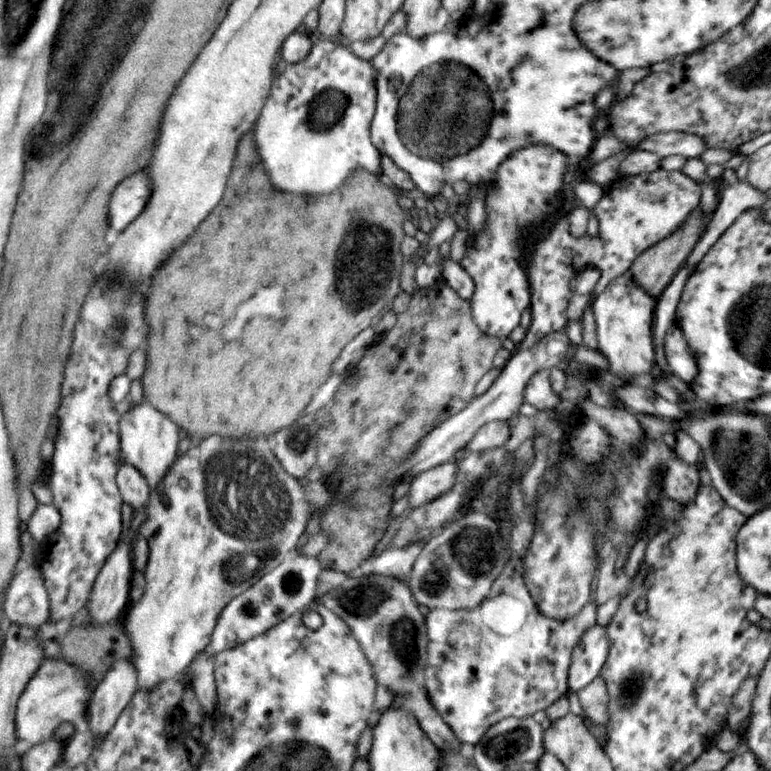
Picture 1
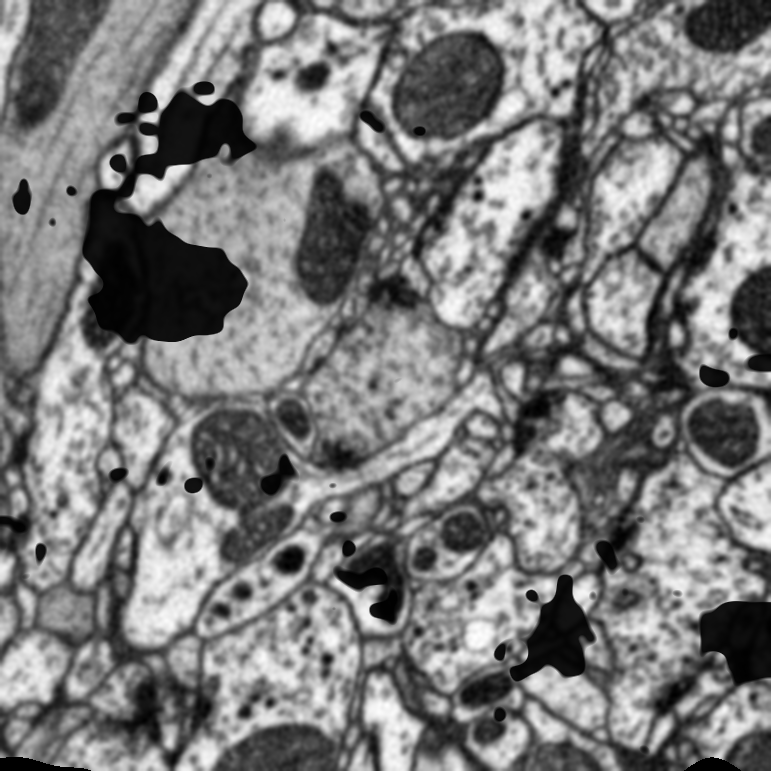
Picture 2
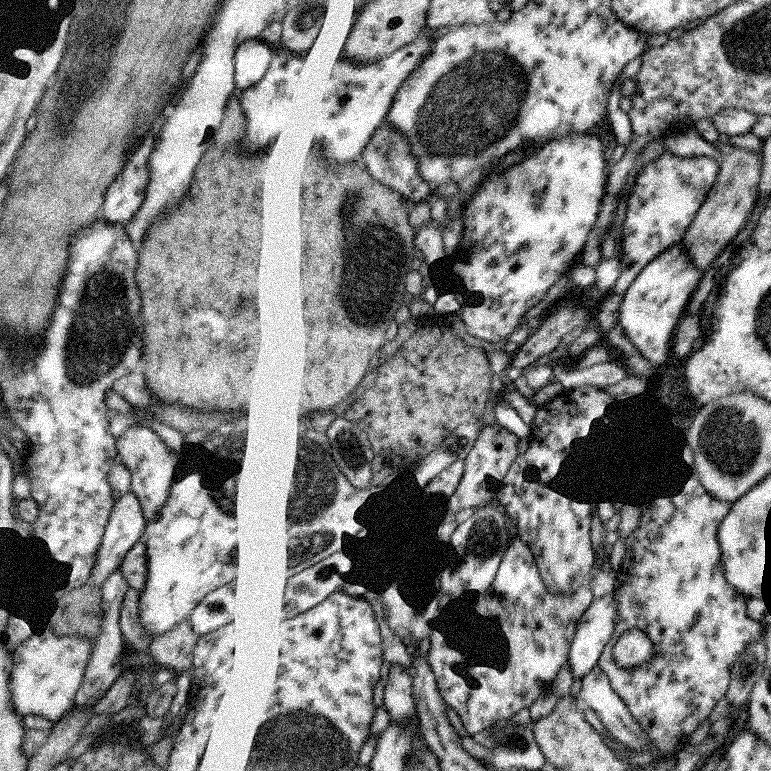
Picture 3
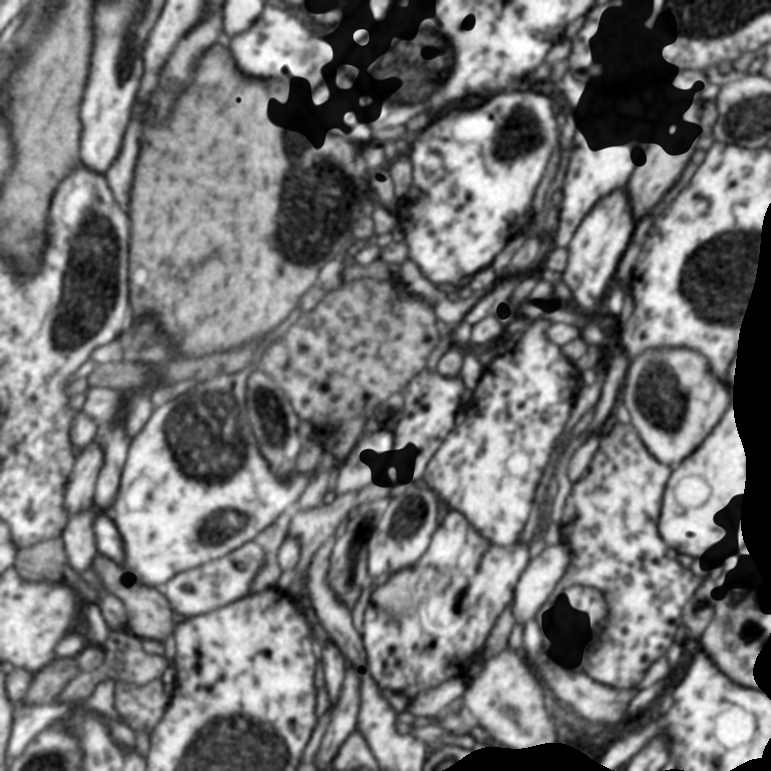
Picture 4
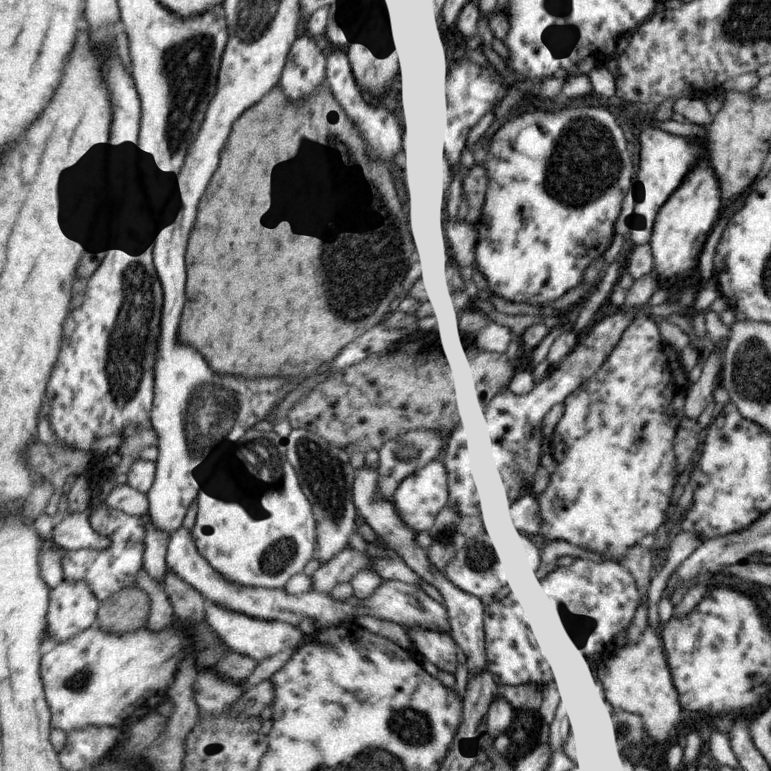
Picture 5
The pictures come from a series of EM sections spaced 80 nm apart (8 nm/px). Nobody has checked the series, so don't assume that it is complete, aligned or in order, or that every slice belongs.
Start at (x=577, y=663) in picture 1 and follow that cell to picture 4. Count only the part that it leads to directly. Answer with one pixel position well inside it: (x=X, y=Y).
(x=544, y=573)

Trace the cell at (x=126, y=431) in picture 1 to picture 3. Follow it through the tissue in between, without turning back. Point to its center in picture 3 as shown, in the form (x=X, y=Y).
(x=142, y=450)

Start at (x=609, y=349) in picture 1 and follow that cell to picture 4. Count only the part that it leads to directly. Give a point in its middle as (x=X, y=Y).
(x=593, y=256)

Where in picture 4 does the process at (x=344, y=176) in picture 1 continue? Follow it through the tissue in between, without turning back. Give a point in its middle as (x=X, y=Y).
(x=278, y=48)

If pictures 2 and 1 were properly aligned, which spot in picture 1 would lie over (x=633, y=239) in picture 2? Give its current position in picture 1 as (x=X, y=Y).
(x=633, y=257)

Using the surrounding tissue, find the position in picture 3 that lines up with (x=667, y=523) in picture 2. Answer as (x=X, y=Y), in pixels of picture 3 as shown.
(x=669, y=556)

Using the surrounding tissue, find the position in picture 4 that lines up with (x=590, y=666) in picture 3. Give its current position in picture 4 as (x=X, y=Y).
(x=530, y=623)

